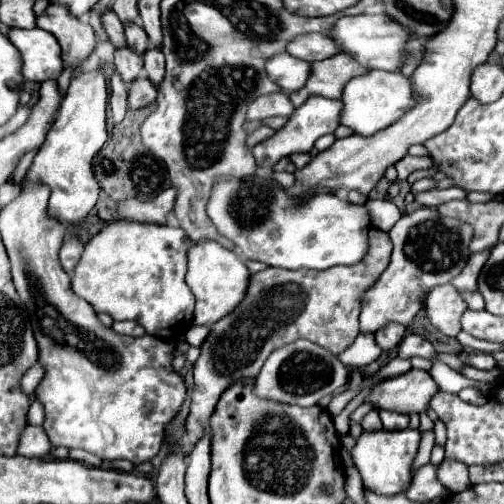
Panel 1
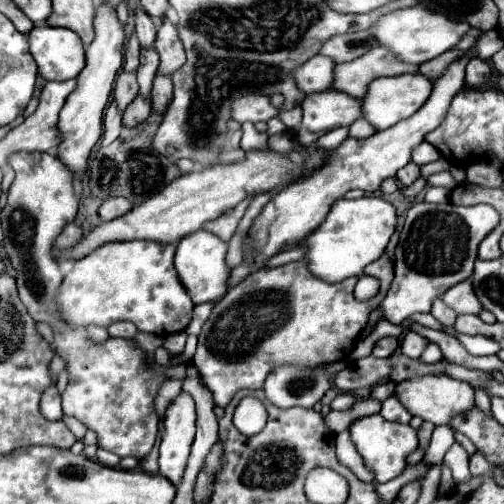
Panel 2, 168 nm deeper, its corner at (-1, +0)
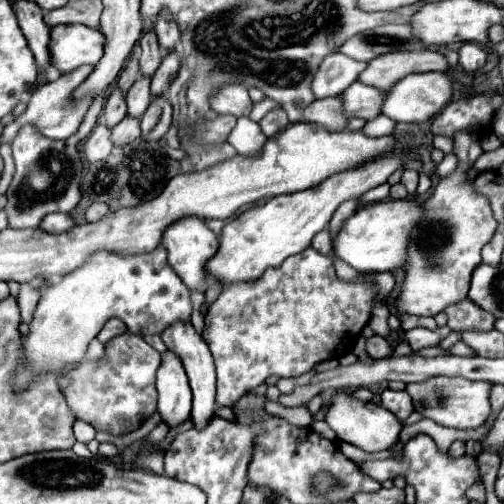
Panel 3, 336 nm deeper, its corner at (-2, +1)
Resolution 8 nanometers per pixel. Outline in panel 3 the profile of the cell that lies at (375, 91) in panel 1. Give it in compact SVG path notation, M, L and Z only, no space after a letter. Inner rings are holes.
M424 72L410 74L402 78L392 90L388 90L388 98L384 100L382 114L392 118L394 122L426 122L436 116L452 98L452 80L444 72Z

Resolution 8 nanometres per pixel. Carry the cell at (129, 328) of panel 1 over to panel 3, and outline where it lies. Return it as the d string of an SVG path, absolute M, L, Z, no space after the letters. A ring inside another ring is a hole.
M110 318L106 324L104 324L104 328L100 330L100 334L98 334L98 340L102 342L102 344L106 344L108 340L112 340L114 336L118 336L118 334L124 334L126 332L126 326L124 326L124 322L120 320L120 318Z

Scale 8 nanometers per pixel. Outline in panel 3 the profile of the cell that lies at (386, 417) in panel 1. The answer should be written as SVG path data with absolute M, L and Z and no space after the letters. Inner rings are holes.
M384 390L382 392L382 406L388 408L392 414L396 414L398 420L406 420L410 412L414 410L412 398L404 392L394 392L394 390Z

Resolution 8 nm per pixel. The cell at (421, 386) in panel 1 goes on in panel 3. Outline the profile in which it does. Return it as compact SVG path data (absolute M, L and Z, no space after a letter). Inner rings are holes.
M436 376L428 382L408 384L406 392L414 400L414 408L424 416L434 420L440 426L458 428L458 430L474 430L484 424L490 414L490 388L492 382L474 382L468 378L444 378Z

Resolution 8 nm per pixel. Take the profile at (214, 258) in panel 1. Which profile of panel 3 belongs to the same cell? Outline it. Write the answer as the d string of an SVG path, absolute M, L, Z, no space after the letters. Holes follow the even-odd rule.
M184 218L182 222L172 222L172 226L162 234L162 246L168 252L168 264L174 268L174 272L182 278L182 282L190 290L192 288L200 290L202 286L206 288L208 276L204 272L204 264L208 258L212 258L212 254L216 254L218 238L202 218Z

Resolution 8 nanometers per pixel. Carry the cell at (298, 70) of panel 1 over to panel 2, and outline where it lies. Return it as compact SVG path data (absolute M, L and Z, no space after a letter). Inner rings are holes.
M315 55L307 63L301 63L297 71L293 71L293 81L303 93L327 91L333 81L333 65L335 63L331 59Z

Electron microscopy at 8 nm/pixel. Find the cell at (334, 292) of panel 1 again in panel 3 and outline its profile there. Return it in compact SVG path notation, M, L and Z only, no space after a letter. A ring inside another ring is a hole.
M314 248L290 256L280 268L266 270L260 280L230 284L222 290L218 300L206 312L206 326L202 336L210 346L216 364L216 404L234 406L250 388L264 384L272 374L282 378L296 378L298 374L280 372L310 372L316 364L340 358L348 354L370 320L376 288L368 282L344 282L336 276L334 266L328 256L322 256Z

